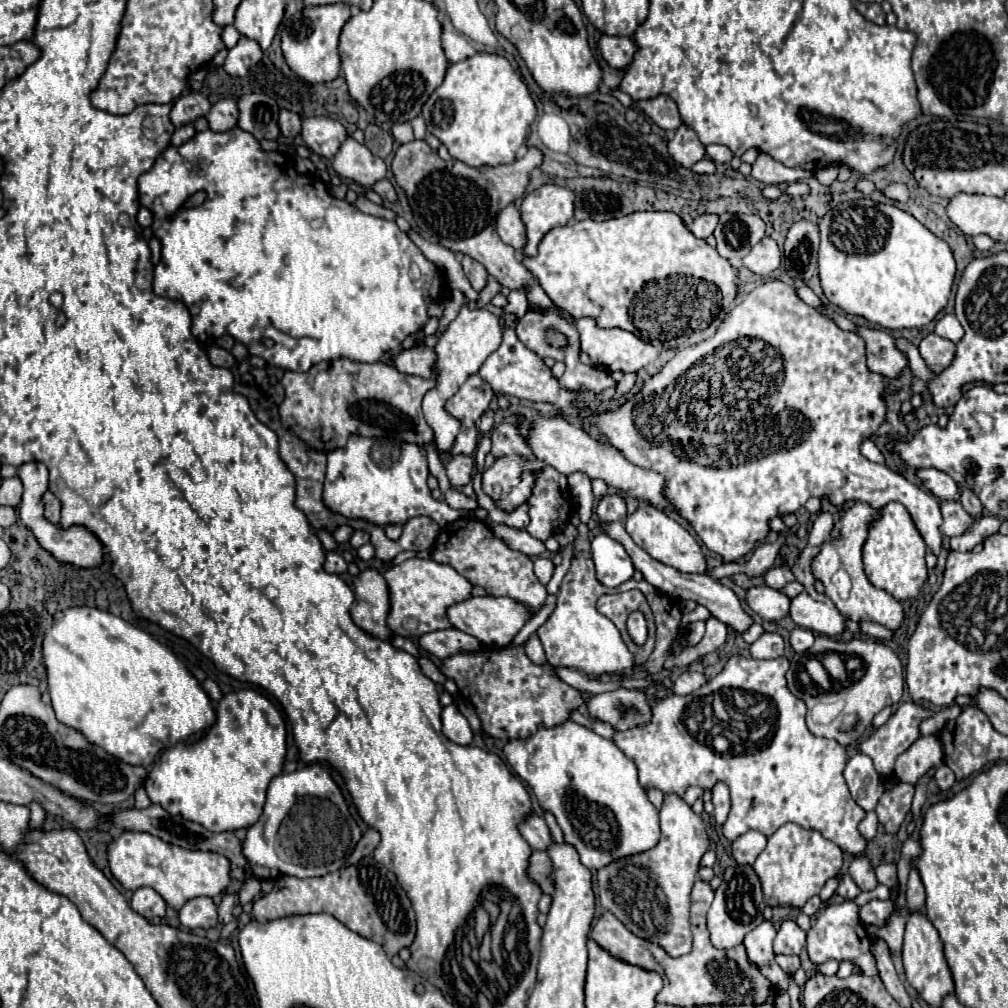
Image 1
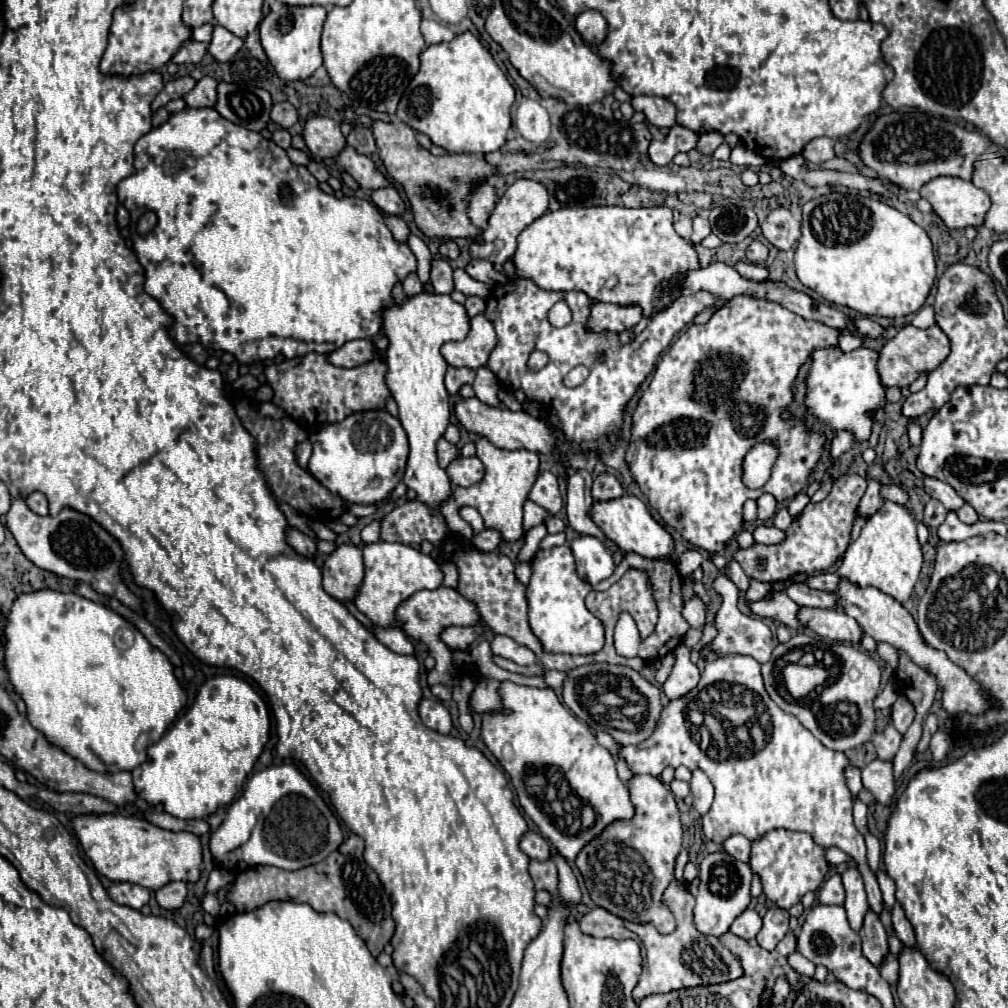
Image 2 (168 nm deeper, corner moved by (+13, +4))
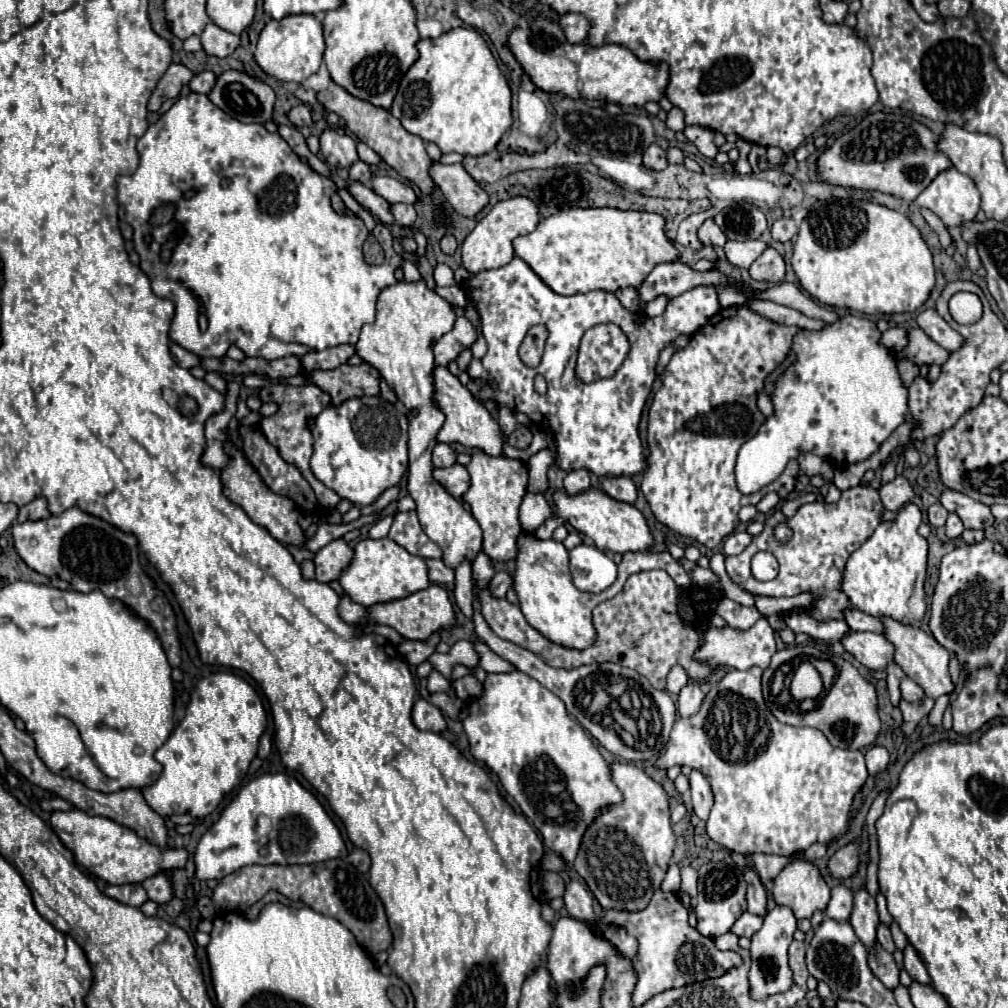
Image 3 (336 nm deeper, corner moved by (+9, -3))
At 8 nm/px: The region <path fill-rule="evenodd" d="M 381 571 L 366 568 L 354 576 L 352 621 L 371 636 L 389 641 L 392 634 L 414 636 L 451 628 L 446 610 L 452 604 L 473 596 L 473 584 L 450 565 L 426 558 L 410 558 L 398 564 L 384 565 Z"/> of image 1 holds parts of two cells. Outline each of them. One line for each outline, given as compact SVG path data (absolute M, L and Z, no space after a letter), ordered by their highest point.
M413 557L383 567L381 573L387 582L390 601L386 624L391 632L404 638L422 637L428 632L451 628L446 616L448 607L473 596L473 584L466 577L456 572L452 566L435 560Z
M366 568L354 578L352 621L369 635L389 641L393 632L386 624L390 601L384 575L376 568Z

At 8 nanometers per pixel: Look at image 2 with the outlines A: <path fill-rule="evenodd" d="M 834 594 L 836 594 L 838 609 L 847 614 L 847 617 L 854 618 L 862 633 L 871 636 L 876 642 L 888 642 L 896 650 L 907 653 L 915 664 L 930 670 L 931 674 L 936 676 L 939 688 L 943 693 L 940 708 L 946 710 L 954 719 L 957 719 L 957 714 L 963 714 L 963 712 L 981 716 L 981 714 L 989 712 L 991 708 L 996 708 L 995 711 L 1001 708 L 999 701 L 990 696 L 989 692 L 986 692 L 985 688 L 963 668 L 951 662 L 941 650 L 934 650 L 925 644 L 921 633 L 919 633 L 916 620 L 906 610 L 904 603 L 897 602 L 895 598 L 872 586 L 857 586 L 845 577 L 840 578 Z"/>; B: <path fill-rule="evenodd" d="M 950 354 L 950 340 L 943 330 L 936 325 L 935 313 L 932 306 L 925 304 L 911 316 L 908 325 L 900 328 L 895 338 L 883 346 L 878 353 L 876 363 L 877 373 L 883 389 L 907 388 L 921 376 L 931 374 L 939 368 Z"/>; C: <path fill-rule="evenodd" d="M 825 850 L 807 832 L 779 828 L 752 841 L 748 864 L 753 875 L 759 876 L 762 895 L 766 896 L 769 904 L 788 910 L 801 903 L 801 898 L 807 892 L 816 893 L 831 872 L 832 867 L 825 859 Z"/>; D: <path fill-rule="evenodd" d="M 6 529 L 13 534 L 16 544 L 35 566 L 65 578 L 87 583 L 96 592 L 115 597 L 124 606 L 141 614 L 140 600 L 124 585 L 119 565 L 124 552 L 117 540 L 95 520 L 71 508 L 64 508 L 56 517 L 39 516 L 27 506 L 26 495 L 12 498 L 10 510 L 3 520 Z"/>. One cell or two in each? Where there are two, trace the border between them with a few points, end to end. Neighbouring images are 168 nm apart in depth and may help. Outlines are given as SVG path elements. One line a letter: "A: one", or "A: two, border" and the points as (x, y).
A: one
B: two, border (909, 323), (921, 328), (935, 325)
C: one
D: one

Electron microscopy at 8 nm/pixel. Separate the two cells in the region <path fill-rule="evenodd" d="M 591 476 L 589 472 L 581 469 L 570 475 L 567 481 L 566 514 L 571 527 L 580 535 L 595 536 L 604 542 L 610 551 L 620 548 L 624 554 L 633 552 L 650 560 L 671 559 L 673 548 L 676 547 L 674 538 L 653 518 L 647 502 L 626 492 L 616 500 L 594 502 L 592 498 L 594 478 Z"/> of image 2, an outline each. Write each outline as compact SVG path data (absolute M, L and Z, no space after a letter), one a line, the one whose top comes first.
M578 470L569 476L567 484L566 510L568 522L578 534L595 536L604 545L614 551L618 549L611 539L607 538L603 530L593 522L591 518L591 507L594 500L592 498L592 475L586 470Z
M626 492L616 500L594 502L591 507L593 522L624 554L633 552L650 560L671 559L673 548L676 547L674 538L651 514L647 502Z

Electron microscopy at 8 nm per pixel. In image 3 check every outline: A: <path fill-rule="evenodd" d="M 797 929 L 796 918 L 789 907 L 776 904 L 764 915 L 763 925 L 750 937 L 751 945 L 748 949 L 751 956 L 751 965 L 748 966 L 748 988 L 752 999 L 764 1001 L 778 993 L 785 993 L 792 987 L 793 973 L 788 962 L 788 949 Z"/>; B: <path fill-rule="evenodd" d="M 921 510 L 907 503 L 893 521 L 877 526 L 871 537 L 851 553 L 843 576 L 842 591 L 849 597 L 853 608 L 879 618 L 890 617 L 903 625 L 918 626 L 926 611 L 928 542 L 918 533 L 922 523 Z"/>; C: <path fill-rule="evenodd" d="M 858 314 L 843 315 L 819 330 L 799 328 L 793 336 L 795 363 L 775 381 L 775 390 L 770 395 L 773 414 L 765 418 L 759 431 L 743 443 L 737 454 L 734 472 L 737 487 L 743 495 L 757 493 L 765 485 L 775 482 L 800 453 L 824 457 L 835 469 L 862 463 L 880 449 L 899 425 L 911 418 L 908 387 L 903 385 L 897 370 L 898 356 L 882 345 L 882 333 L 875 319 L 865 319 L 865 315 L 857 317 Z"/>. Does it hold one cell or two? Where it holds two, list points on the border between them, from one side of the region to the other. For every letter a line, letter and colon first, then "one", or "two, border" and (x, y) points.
A: one
B: one
C: one

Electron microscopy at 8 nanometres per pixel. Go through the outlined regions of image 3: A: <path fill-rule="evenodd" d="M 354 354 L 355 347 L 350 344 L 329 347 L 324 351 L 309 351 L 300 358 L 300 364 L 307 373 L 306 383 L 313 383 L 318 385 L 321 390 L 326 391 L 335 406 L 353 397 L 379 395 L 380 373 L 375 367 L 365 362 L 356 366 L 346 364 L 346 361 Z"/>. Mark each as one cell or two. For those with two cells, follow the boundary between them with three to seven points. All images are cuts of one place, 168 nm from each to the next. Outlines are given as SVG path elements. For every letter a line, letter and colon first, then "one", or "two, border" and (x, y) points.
A: two, border (345, 363), (343, 362), (333, 368), (311, 370), (307, 373)

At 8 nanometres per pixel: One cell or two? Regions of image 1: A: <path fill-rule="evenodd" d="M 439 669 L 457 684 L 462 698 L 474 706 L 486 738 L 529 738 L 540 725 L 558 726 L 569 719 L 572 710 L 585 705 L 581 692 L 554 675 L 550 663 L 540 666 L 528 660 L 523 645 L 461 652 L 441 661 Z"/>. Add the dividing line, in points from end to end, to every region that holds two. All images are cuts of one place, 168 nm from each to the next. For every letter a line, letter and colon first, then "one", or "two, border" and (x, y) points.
A: one

